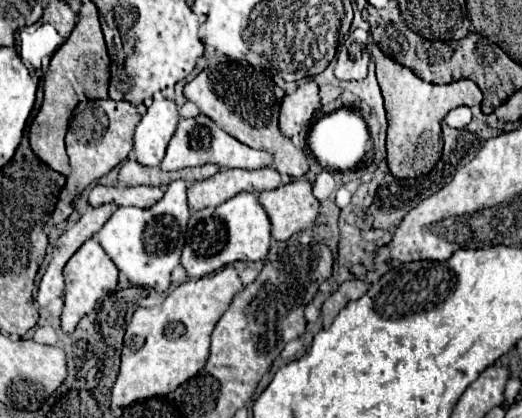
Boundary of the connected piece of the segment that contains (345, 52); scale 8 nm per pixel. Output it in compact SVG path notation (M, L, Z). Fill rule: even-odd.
M354 29L348 33L336 51L336 77L346 81L364 79L368 73L370 53L368 53L368 33L364 29Z

